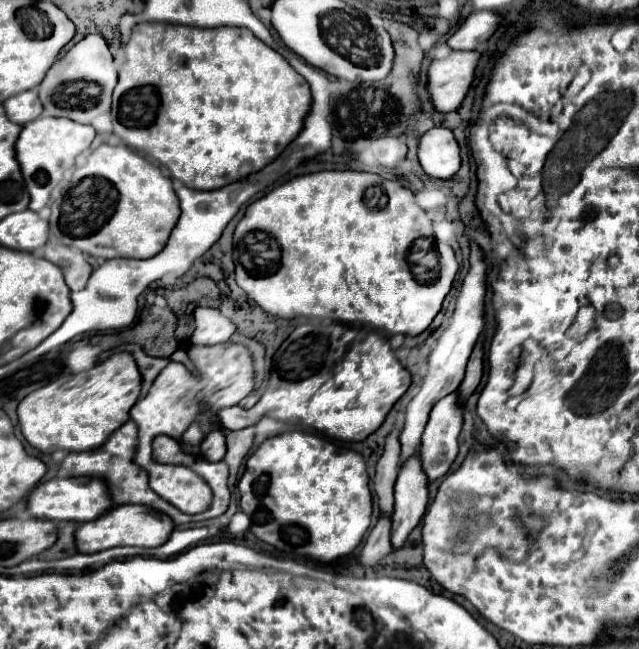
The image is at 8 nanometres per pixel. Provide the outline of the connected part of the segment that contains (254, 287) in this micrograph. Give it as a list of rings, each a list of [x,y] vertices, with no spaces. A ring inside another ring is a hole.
[[[319,171],[319,173],[307,173],[307,175],[295,177],[295,179],[287,181],[287,183],[283,183],[283,185],[275,187],[265,197],[253,201],[247,207],[245,217],[239,221],[239,225],[235,229],[235,237],[233,237],[233,259],[235,259],[235,265],[237,265],[237,277],[235,279],[237,279],[237,285],[247,293],[249,299],[253,299],[261,307],[265,307],[265,311],[269,311],[271,315],[277,315],[277,317],[285,317],[285,319],[293,319],[293,317],[299,317],[299,315],[303,315],[303,317],[329,317],[329,319],[345,321],[345,323],[359,321],[359,323],[367,323],[367,325],[377,327],[377,329],[385,329],[387,327],[389,335],[395,335],[395,333],[419,335],[419,333],[423,333],[429,327],[433,317],[439,313],[441,303],[443,303],[445,295],[449,293],[453,277],[455,277],[455,273],[459,269],[457,263],[455,265],[447,263],[447,269],[441,269],[443,255],[439,251],[435,251],[435,245],[427,243],[427,239],[433,239],[431,235],[433,235],[431,219],[415,203],[413,191],[403,187],[401,183],[387,181],[387,179],[379,177],[379,175],[361,173],[361,171]],[[413,273],[423,275],[423,281],[417,281]]]

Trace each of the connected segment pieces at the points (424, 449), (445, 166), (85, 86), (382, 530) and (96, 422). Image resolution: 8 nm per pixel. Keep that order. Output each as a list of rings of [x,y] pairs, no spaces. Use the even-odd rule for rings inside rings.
[[[457,393],[441,399],[441,403],[437,403],[437,407],[431,411],[419,453],[421,467],[429,483],[443,477],[459,453],[457,437],[463,425],[461,413],[463,411],[457,403]]]
[[[433,127],[419,139],[419,163],[429,177],[451,179],[461,167],[459,145],[453,131],[447,127]]]
[[[87,35],[75,43],[63,59],[55,61],[39,85],[43,115],[67,117],[77,123],[91,123],[97,115],[111,109],[111,93],[117,85],[117,67],[101,35]]]
[[[381,517],[377,521],[377,525],[373,527],[371,535],[367,537],[363,549],[361,549],[361,555],[359,555],[361,565],[371,567],[379,559],[383,559],[387,553],[391,553],[391,539],[389,539],[389,535],[391,535],[391,521]]]
[[[115,353],[85,373],[63,375],[53,383],[29,393],[17,407],[19,427],[29,445],[39,449],[41,453],[53,453],[57,449],[91,451],[101,447],[109,439],[109,435],[129,419],[129,409],[135,405],[139,393],[141,393],[141,373],[137,369],[135,359],[131,357],[131,353]]]

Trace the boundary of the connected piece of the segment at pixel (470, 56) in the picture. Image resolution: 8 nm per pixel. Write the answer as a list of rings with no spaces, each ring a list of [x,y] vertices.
[[[451,51],[447,59],[431,61],[427,69],[427,91],[439,113],[455,111],[467,95],[473,71],[477,67],[477,51]]]

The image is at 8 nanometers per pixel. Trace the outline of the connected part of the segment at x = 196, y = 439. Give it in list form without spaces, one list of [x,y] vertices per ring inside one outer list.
[[[191,423],[189,429],[183,433],[183,439],[185,439],[187,443],[191,443],[191,445],[199,445],[199,443],[203,441],[203,437],[205,437],[205,435],[203,435],[199,423]]]

